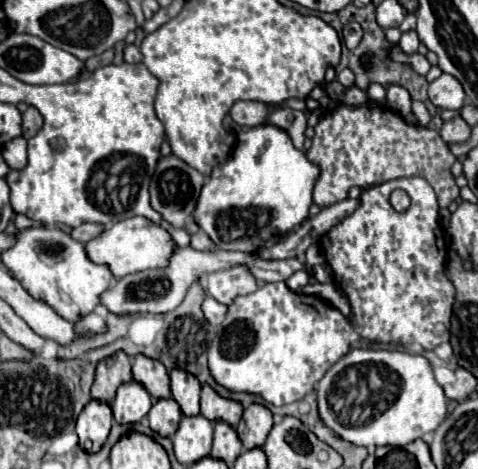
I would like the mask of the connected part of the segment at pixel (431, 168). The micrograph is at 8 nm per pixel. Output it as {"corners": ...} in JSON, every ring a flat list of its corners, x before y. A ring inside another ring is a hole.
{"corners":[[368,101,358,107,338,105,328,111,314,127,312,147,306,151,306,157,320,169,314,185,314,203,318,207,328,207,346,199,350,187,362,189,388,179,414,175,432,185,440,207,448,207,458,199,458,187,450,173,456,157,438,131,408,123,402,115,378,103]]}

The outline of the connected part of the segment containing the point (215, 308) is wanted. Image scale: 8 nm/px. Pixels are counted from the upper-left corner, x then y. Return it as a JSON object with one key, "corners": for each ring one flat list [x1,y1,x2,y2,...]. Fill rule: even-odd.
{"corners":[[206,297,204,303,202,303,202,313,204,313,204,317,208,319,210,325,220,325,222,319,224,319,224,315,226,315,226,309,228,309,226,305,218,303,212,297]]}

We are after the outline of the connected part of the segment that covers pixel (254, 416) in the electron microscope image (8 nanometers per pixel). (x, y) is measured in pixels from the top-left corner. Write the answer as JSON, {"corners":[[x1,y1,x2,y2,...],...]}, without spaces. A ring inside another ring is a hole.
{"corners":[[250,405,238,427,236,427,236,433,244,445,244,449,252,449,252,447,264,447,264,441,268,437,268,433,272,431,272,413,264,407,264,405]]}

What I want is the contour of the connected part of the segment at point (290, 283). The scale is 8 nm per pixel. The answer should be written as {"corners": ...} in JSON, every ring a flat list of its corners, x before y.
{"corners":[[303,269,294,273,287,281,287,286,293,291,299,291,309,283,309,273]]}

